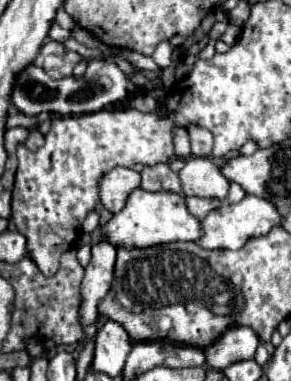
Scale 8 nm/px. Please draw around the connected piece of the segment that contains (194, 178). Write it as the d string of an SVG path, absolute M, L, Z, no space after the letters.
M190 156L180 170L180 180L186 196L224 200L228 194L228 180L210 158Z

